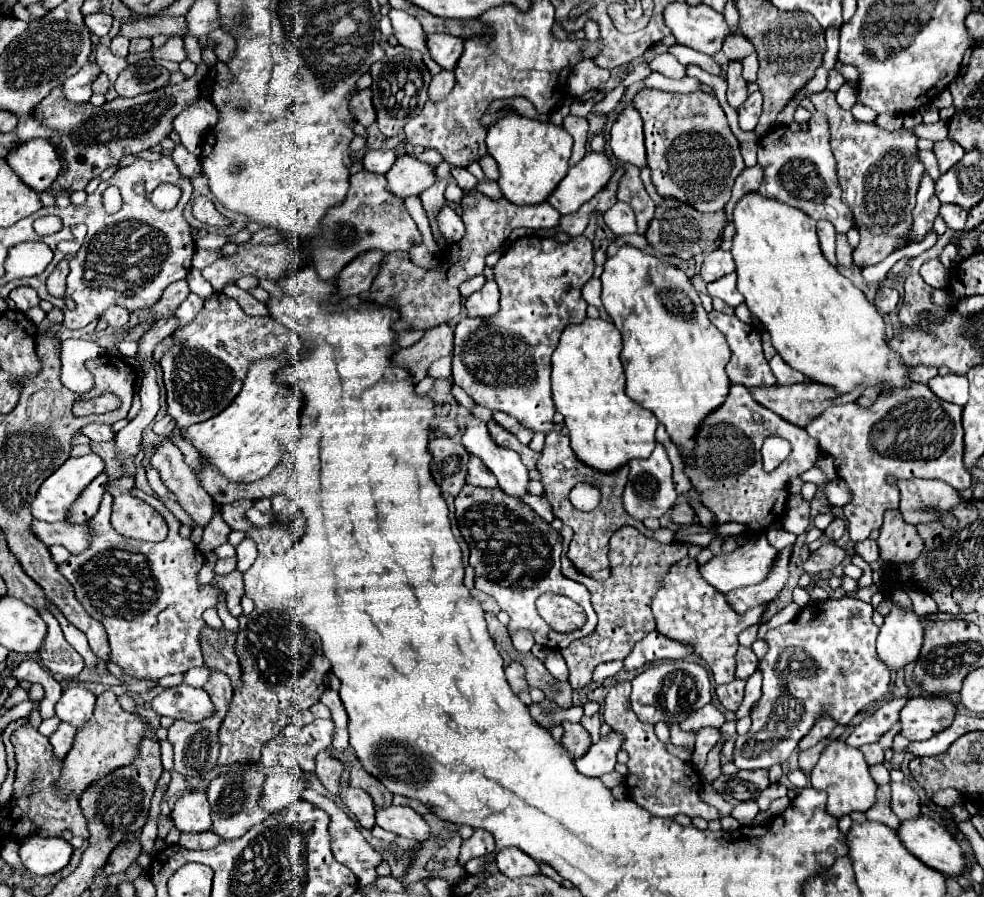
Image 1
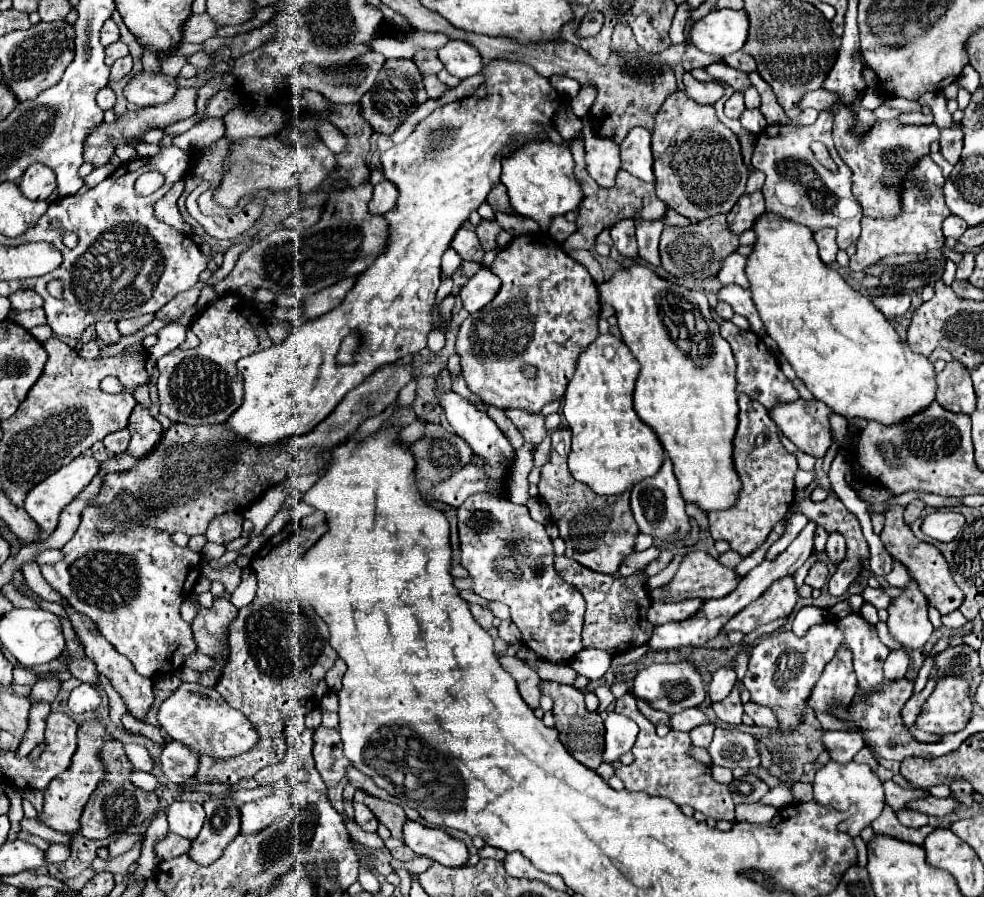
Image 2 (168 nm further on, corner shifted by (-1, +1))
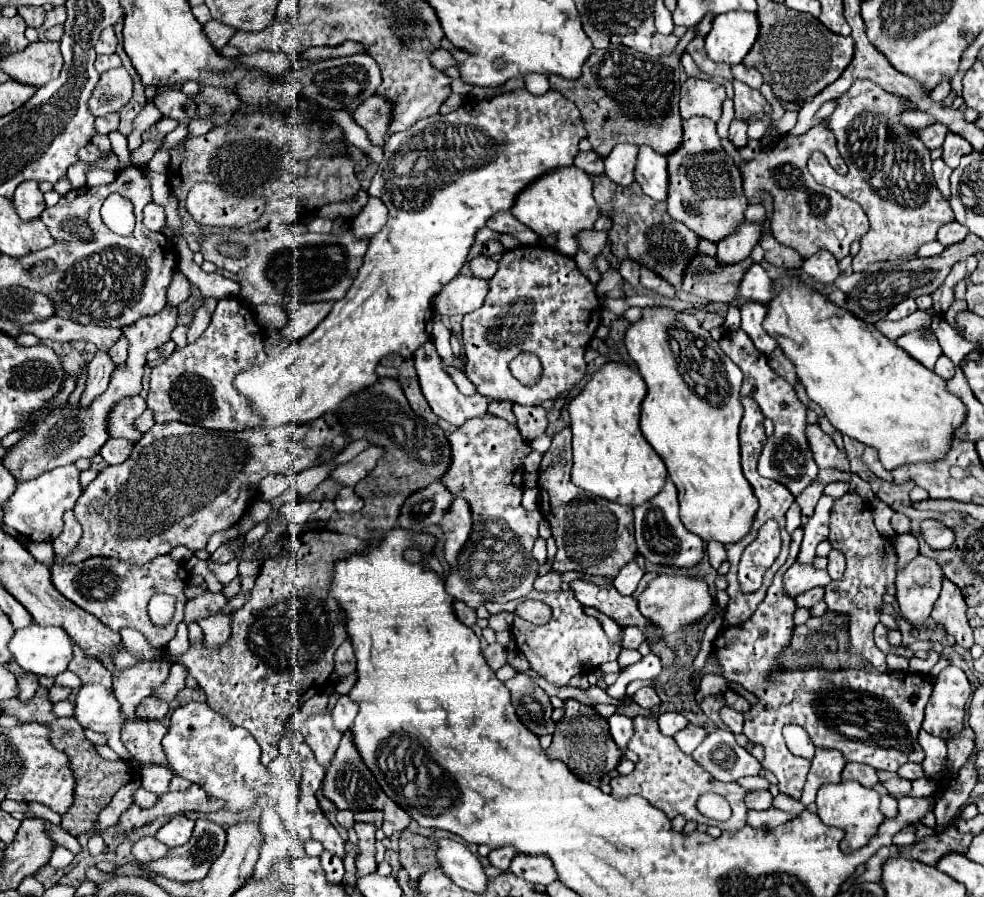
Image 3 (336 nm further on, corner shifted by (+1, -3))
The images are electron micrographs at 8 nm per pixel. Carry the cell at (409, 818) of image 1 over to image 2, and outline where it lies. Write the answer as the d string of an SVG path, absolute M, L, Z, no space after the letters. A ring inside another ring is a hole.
M405 820L403 842L417 854L433 858L443 866L463 866L469 858L465 842L451 838L441 828L427 828L421 822Z

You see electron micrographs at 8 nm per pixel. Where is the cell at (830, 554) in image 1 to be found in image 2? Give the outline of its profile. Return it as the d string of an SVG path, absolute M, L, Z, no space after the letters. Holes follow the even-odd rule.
M823 560L815 562L805 578L805 584L809 584L811 588L823 588L827 584L827 576L829 576L829 568Z

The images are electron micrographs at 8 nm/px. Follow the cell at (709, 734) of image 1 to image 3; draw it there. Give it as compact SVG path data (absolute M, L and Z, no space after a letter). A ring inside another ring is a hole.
M687 724L683 730L679 730L673 738L677 742L677 746L685 752L685 754L693 754L693 750L701 744L701 740L707 736L707 732L701 726L695 724Z

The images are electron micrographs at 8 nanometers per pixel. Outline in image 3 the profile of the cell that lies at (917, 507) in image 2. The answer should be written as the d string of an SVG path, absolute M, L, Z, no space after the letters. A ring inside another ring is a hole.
M893 514L891 526L893 526L893 530L897 534L903 534L903 532L909 532L911 530L911 520L905 514Z

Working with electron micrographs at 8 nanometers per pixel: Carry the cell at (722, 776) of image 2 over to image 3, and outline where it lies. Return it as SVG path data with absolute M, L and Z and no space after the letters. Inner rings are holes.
M747 776L737 780L737 783L746 790L769 790L770 782L765 778L757 776Z

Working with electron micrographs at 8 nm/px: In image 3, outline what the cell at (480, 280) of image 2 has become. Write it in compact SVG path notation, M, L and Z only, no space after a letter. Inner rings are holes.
M459 274L439 290L435 298L435 310L441 316L467 314L483 304L487 288L489 284L485 280L477 280L469 274Z

